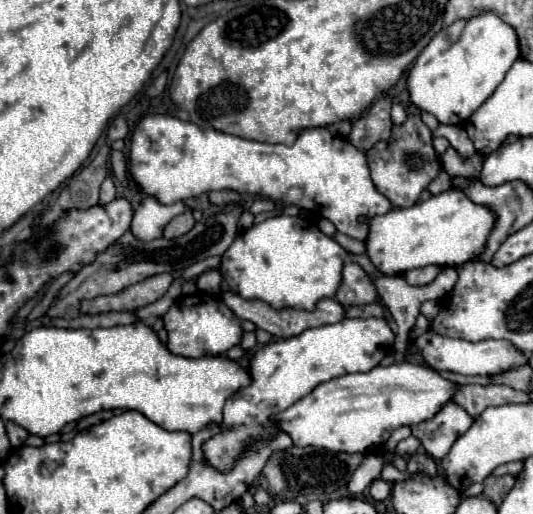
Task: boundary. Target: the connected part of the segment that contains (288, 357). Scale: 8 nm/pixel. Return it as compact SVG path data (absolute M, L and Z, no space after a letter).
M343 319L333 325L305 329L297 337L273 341L259 347L249 359L251 383L235 391L225 407L221 431L203 443L203 455L211 467L221 473L233 469L235 461L255 441L271 441L281 433L273 419L295 401L309 395L319 383L331 381L345 373L371 371L391 351L395 333L385 319Z

